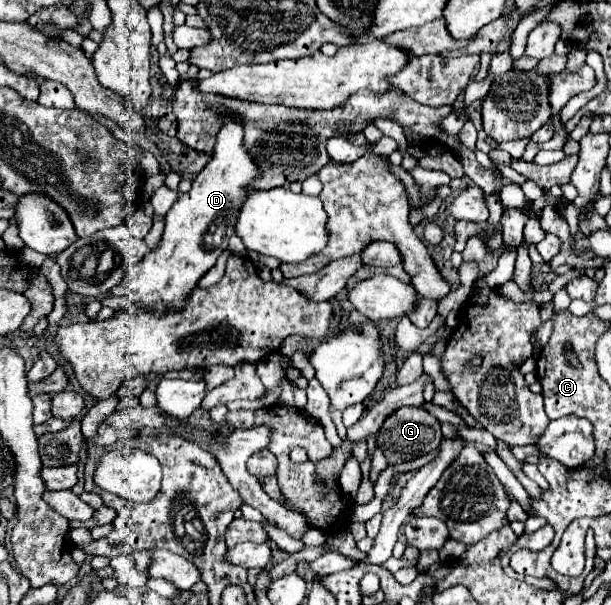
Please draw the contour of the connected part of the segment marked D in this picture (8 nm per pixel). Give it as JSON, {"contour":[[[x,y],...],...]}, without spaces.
{"contour":[[[225,123],[217,133],[217,143],[209,163],[193,179],[191,191],[181,193],[169,209],[159,249],[151,251],[141,263],[127,270],[119,287],[113,287],[107,295],[127,295],[131,303],[153,311],[183,307],[187,293],[227,249],[229,237],[235,233],[239,209],[253,191],[249,185],[259,175],[261,171],[245,147],[243,127],[239,123]]]}

